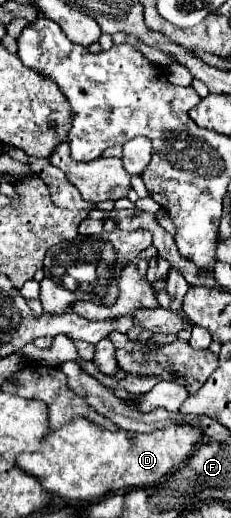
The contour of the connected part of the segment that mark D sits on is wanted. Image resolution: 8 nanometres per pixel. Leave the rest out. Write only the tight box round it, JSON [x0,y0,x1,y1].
[17,419,203,501]

